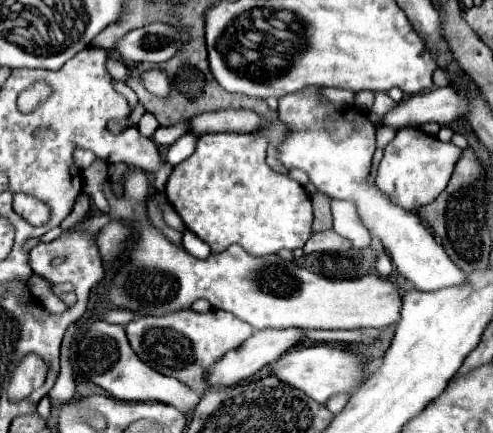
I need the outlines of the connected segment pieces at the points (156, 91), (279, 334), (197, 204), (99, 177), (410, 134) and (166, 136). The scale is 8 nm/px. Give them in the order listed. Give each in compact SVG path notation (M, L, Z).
M161 69L145 71L145 73L141 75L141 85L143 85L149 93L153 93L153 95L157 95L157 97L169 97L169 93L171 93L171 81L169 81L167 73L161 71Z
M263 329L255 331L241 347L229 351L225 357L221 357L209 371L209 381L213 387L229 387L235 385L251 375L255 375L265 365L277 361L281 355L285 355L289 349L297 347L305 339L305 329Z
M207 133L205 137L199 137L195 153L173 169L165 187L165 195L185 221L185 227L193 231L201 241L211 245L213 253L221 253L229 245L237 243L253 257L265 257L277 253L279 249L293 251L297 247L303 247L311 237L313 209L309 195L297 181L289 179L285 173L273 171L265 163L265 151L267 139L263 135Z
M97 159L95 165L91 165L89 169L83 171L83 179L85 179L83 191L87 195L91 195L93 205L101 213L109 213L109 203L107 203L107 199L103 195L103 181L107 179L107 163L101 161L101 159Z
M399 129L395 139L385 147L385 155L377 167L375 185L389 195L395 205L407 211L417 211L419 207L433 203L435 197L447 187L461 153L463 151L457 145L443 143L437 137L431 139L421 129Z
M189 119L177 121L177 123L167 125L167 127L159 127L159 129L153 133L153 141L159 143L159 145L171 145L171 143L175 143L179 137L183 137L185 133L189 133Z

